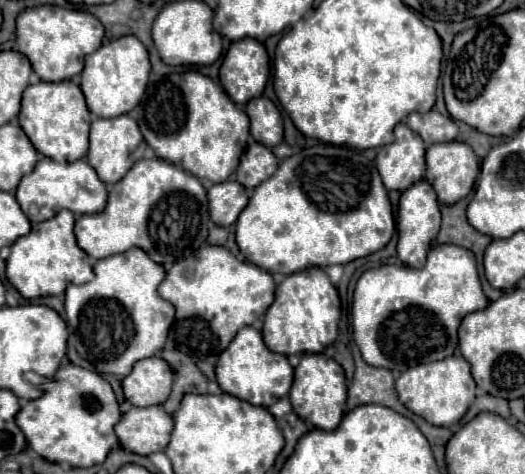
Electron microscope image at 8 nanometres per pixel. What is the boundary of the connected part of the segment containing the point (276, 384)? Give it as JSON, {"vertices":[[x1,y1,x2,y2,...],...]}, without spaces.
{"vertices":[[243,326,233,338,233,342,221,352,219,362,215,366,215,374,223,392,263,408,269,408,279,398,285,398,293,384,293,366,289,364,287,356,275,354,269,348,265,348,261,332,253,326]]}

